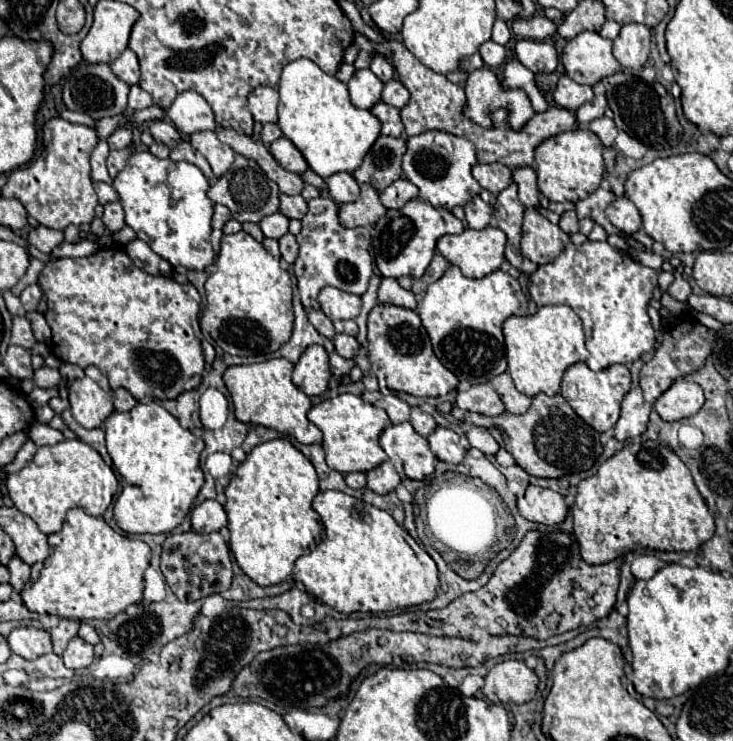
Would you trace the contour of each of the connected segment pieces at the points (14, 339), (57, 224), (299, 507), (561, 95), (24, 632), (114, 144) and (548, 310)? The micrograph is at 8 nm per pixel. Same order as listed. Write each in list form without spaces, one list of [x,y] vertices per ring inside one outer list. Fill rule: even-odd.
[[[15,316],[13,318],[13,334],[11,334],[11,344],[17,344],[17,346],[23,346],[27,350],[33,348],[35,344],[35,336],[31,332],[31,326],[27,322],[27,318],[21,318],[21,316]]]
[[[51,118],[43,126],[43,158],[13,170],[7,184],[1,188],[3,198],[19,200],[27,214],[47,228],[65,230],[69,224],[79,226],[83,222],[91,222],[95,216],[97,194],[91,182],[89,156],[97,142],[99,138],[93,128],[71,124],[63,118]]]
[[[285,438],[255,446],[237,468],[225,488],[229,548],[243,574],[255,584],[281,584],[293,572],[295,560],[307,554],[317,538],[323,540],[325,532],[321,533],[319,514],[311,508],[311,500],[317,492],[319,480],[315,468],[311,468],[307,458]]]
[[[565,74],[559,76],[559,80],[555,84],[555,90],[553,90],[553,102],[561,108],[567,108],[567,110],[577,110],[587,100],[591,100],[591,96],[593,96],[591,86],[577,84]]]
[[[15,628],[9,638],[9,648],[13,654],[25,658],[25,660],[35,660],[43,654],[51,652],[51,636],[45,630],[37,628]]]
[[[121,128],[119,132],[113,132],[113,134],[107,138],[107,144],[111,144],[111,148],[115,148],[115,150],[127,148],[127,146],[131,144],[131,132],[127,132],[125,128]]]
[[[541,306],[533,316],[511,316],[503,324],[509,374],[515,388],[527,396],[545,392],[555,396],[561,386],[563,372],[575,364],[585,362],[589,352],[583,342],[581,318],[569,306]]]

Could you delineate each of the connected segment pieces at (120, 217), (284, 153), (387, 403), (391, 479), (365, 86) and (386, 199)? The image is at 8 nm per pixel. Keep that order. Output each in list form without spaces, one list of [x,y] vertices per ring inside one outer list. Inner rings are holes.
[[[111,202],[105,204],[105,214],[103,214],[103,224],[107,226],[109,232],[119,232],[125,226],[125,214],[123,214],[123,206],[119,202]]]
[[[277,138],[275,142],[271,142],[269,152],[273,154],[273,158],[289,172],[297,172],[303,174],[307,170],[307,162],[303,160],[301,152],[287,140],[287,138]]]
[[[369,394],[369,398],[373,400],[375,406],[383,408],[389,416],[389,420],[393,424],[399,424],[399,422],[407,422],[409,420],[409,404],[403,402],[401,398],[397,398],[395,394],[389,394],[389,396],[383,396],[383,394]]]
[[[383,462],[367,472],[367,488],[375,494],[389,494],[399,486],[401,478],[391,462]]]
[[[367,68],[367,70],[355,70],[351,80],[347,82],[351,104],[363,110],[369,110],[373,104],[381,100],[383,82]]]
[[[399,178],[399,180],[395,180],[391,186],[387,186],[381,194],[379,194],[379,198],[381,198],[381,204],[385,206],[385,208],[393,208],[393,210],[399,210],[399,208],[403,208],[411,198],[417,198],[417,188],[409,182],[409,180],[405,180],[405,178]]]

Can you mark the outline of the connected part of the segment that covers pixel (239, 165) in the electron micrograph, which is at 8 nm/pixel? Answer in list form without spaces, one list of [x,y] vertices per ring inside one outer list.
[[[237,156],[233,166],[229,168],[227,176],[221,176],[211,188],[209,198],[215,204],[223,204],[231,210],[233,218],[241,224],[245,222],[259,222],[261,218],[275,214],[279,210],[279,188],[273,180],[267,180],[263,176],[263,170],[253,160],[243,160],[243,156]]]

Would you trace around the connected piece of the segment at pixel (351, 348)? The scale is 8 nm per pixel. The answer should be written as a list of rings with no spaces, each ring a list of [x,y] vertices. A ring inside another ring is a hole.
[[[337,334],[333,342],[335,342],[337,354],[341,354],[343,358],[355,358],[357,356],[357,350],[359,350],[357,338],[347,336],[347,334]]]

